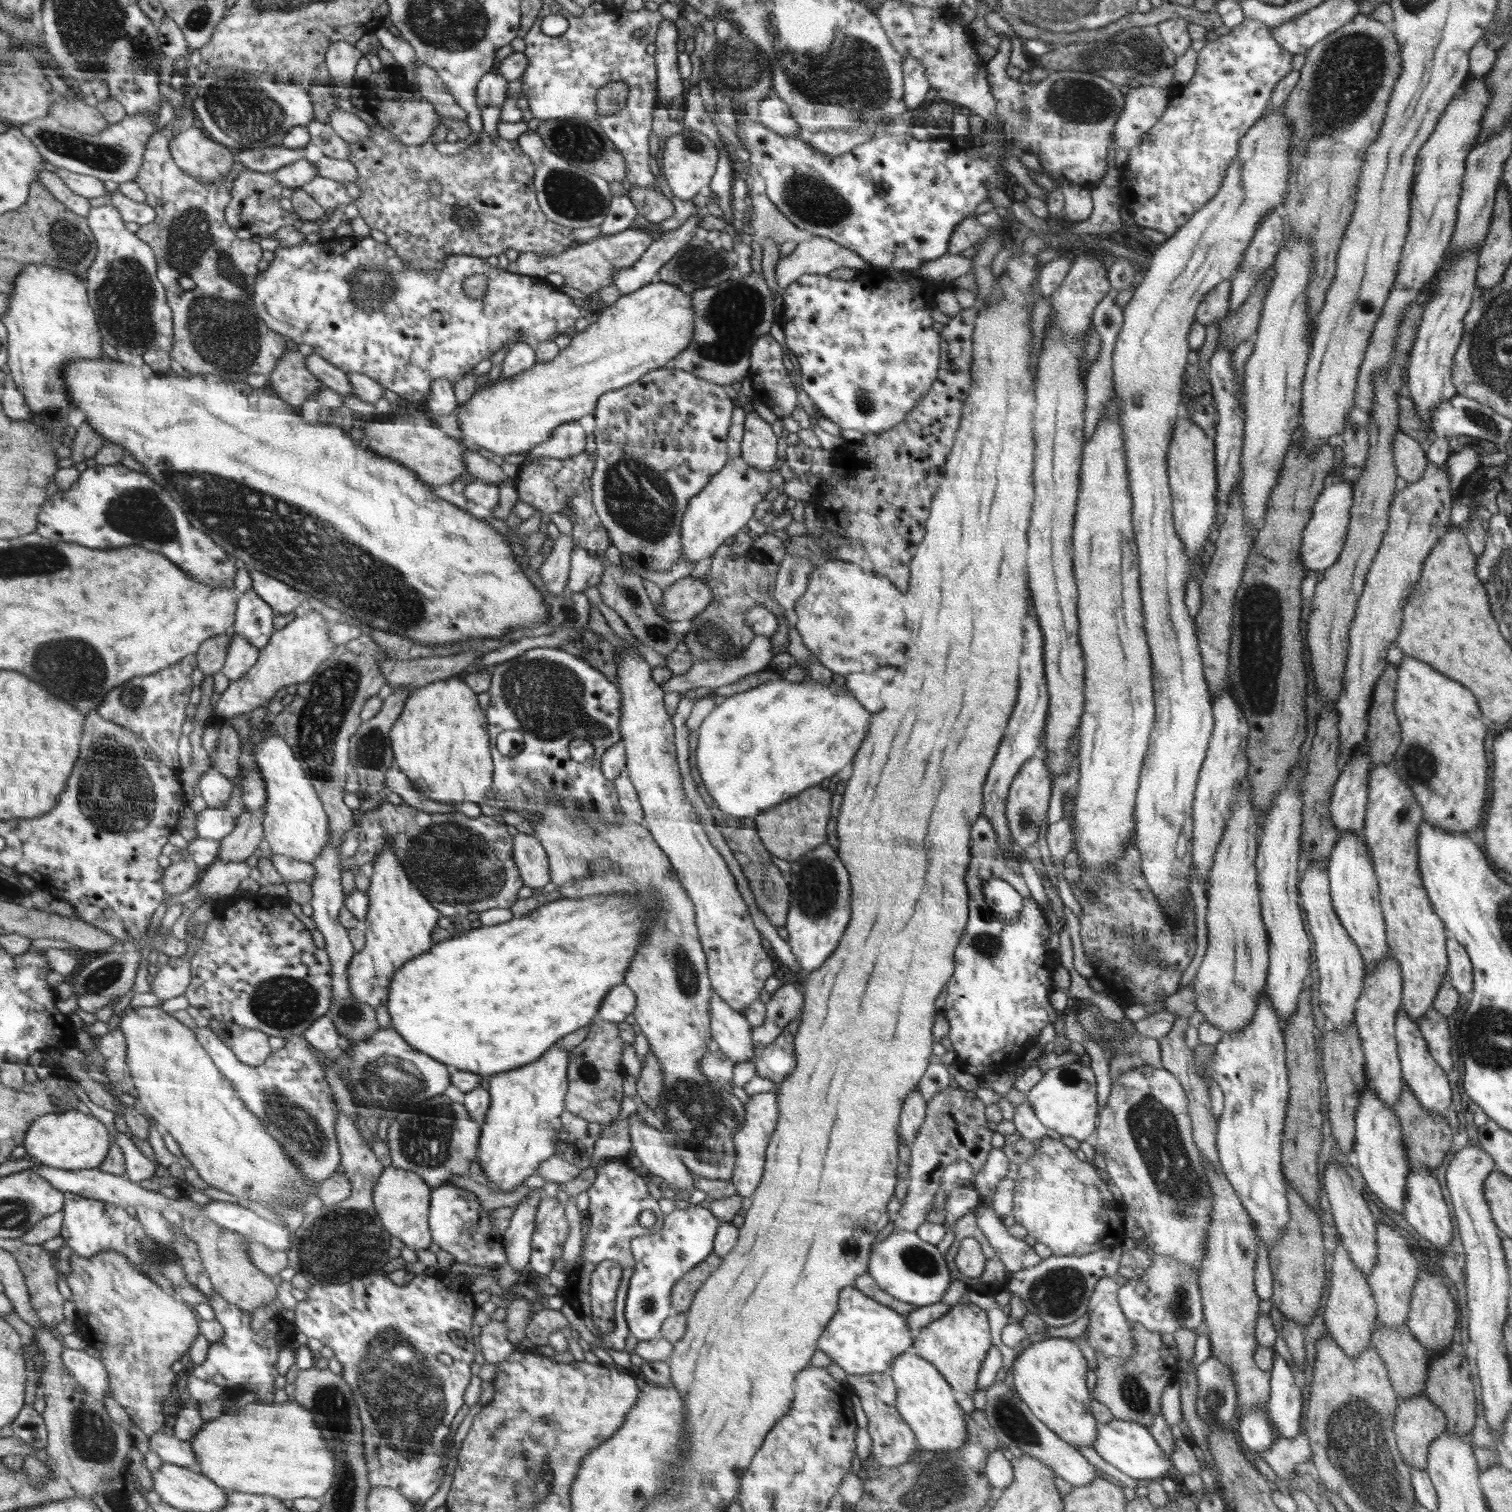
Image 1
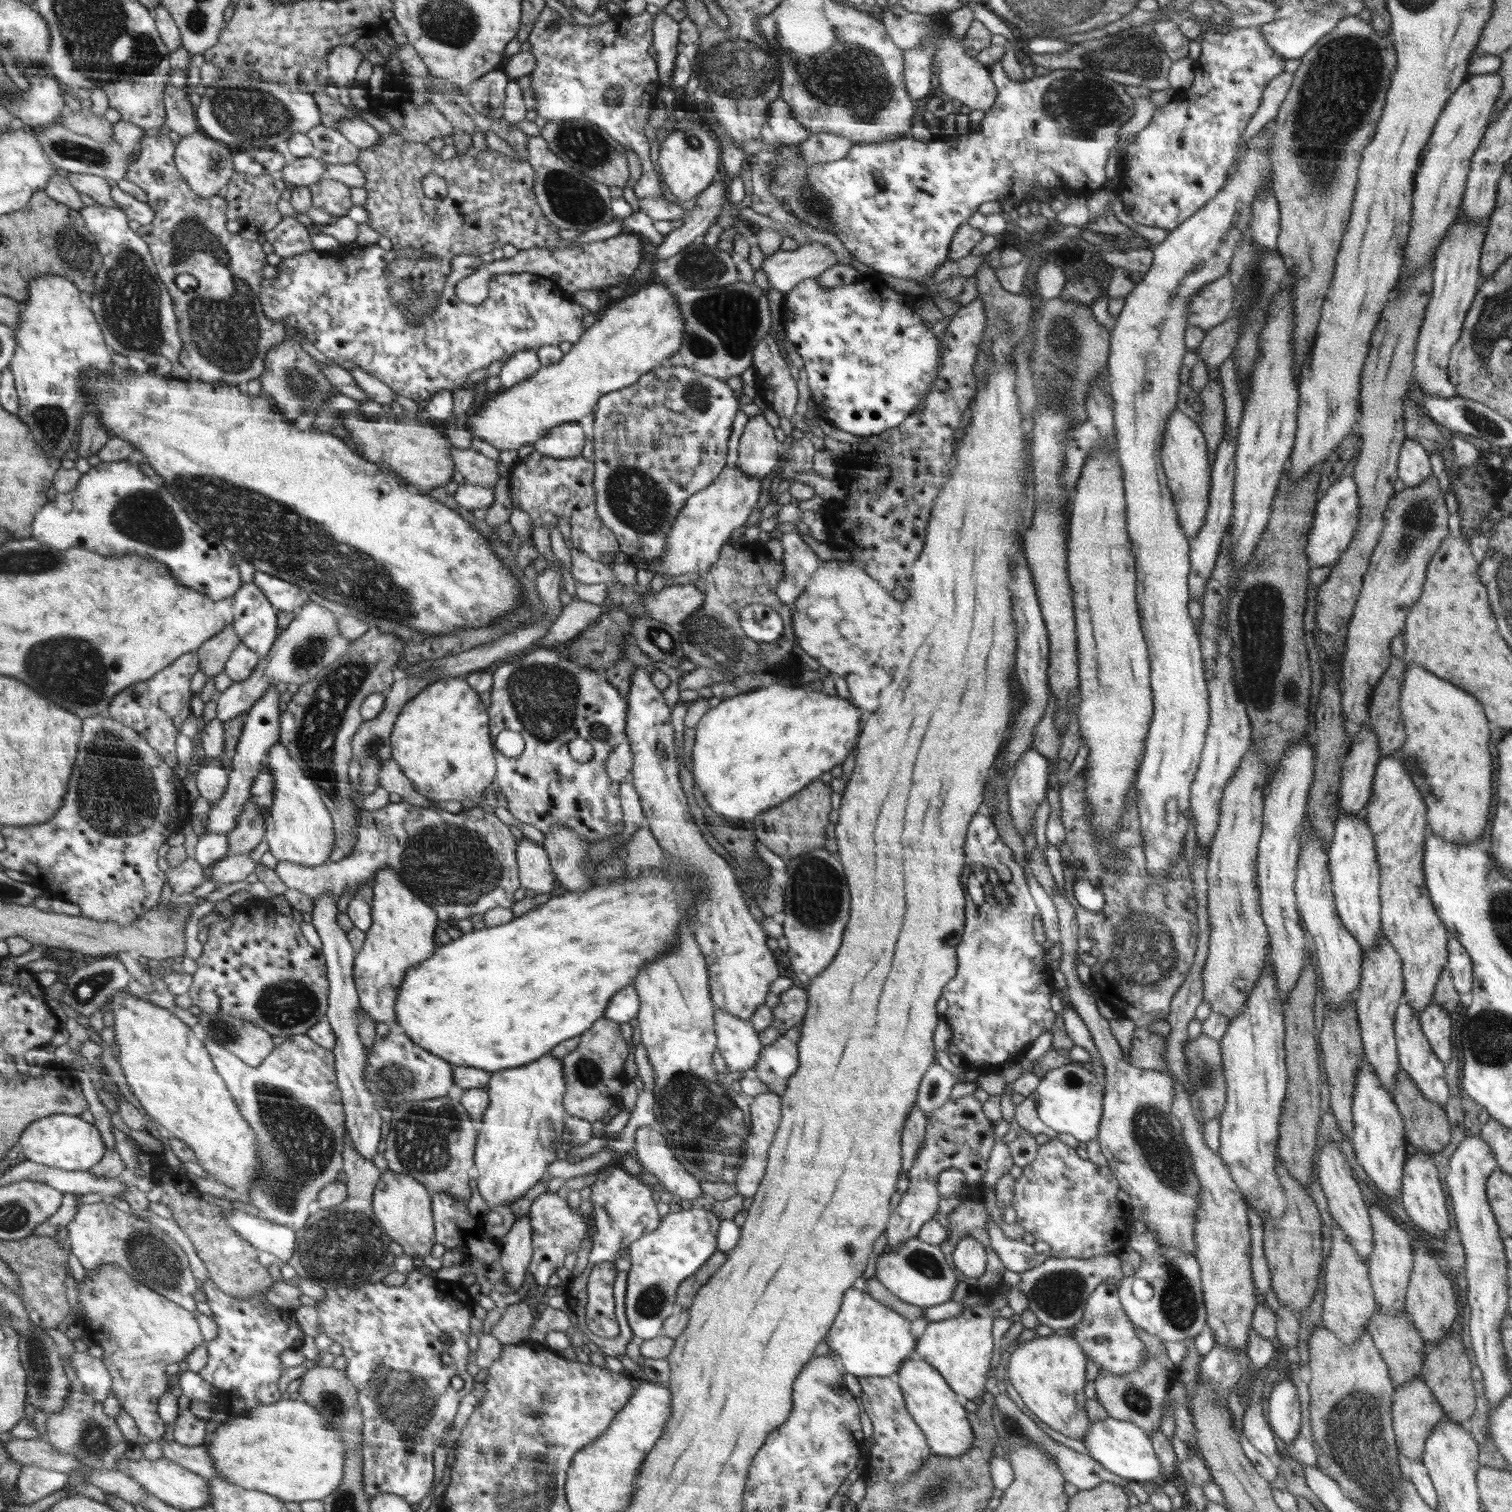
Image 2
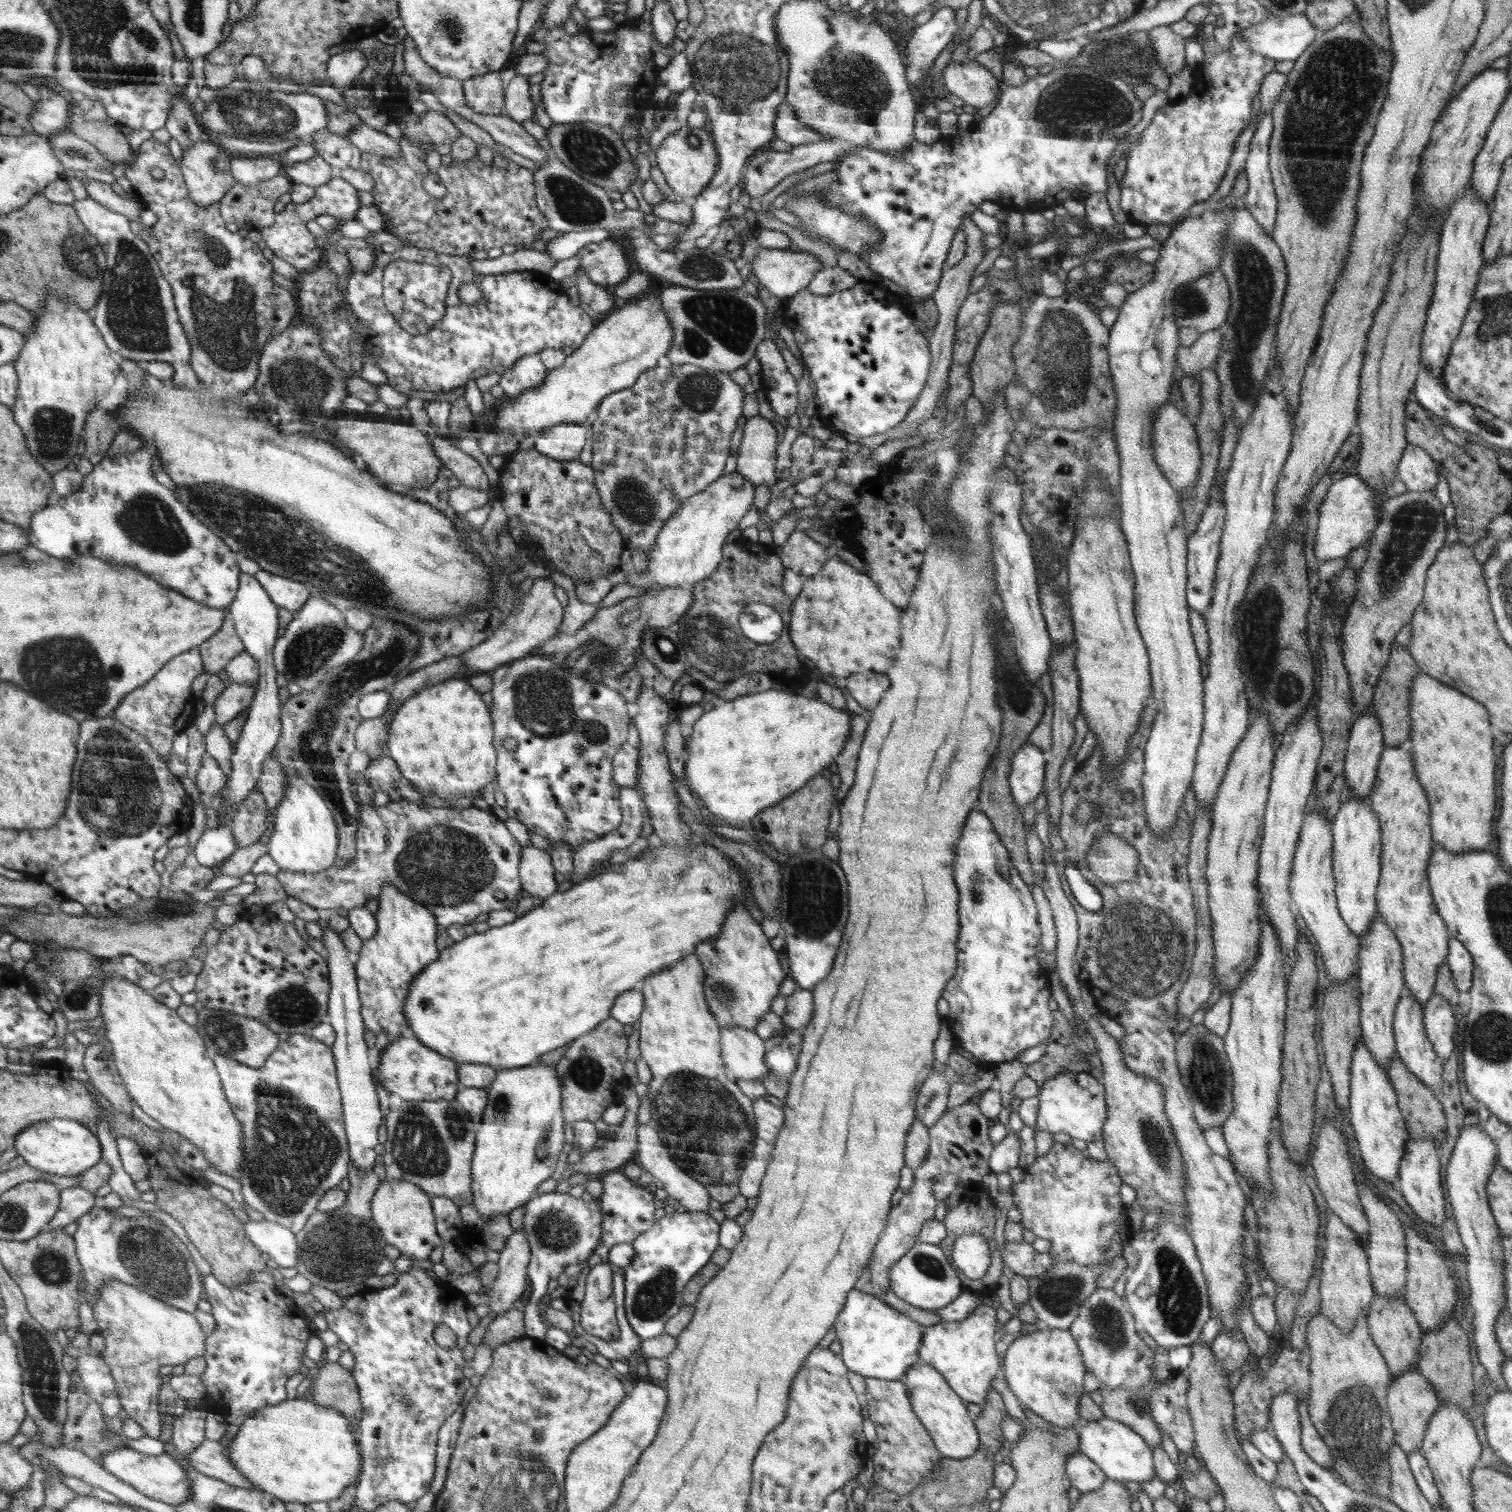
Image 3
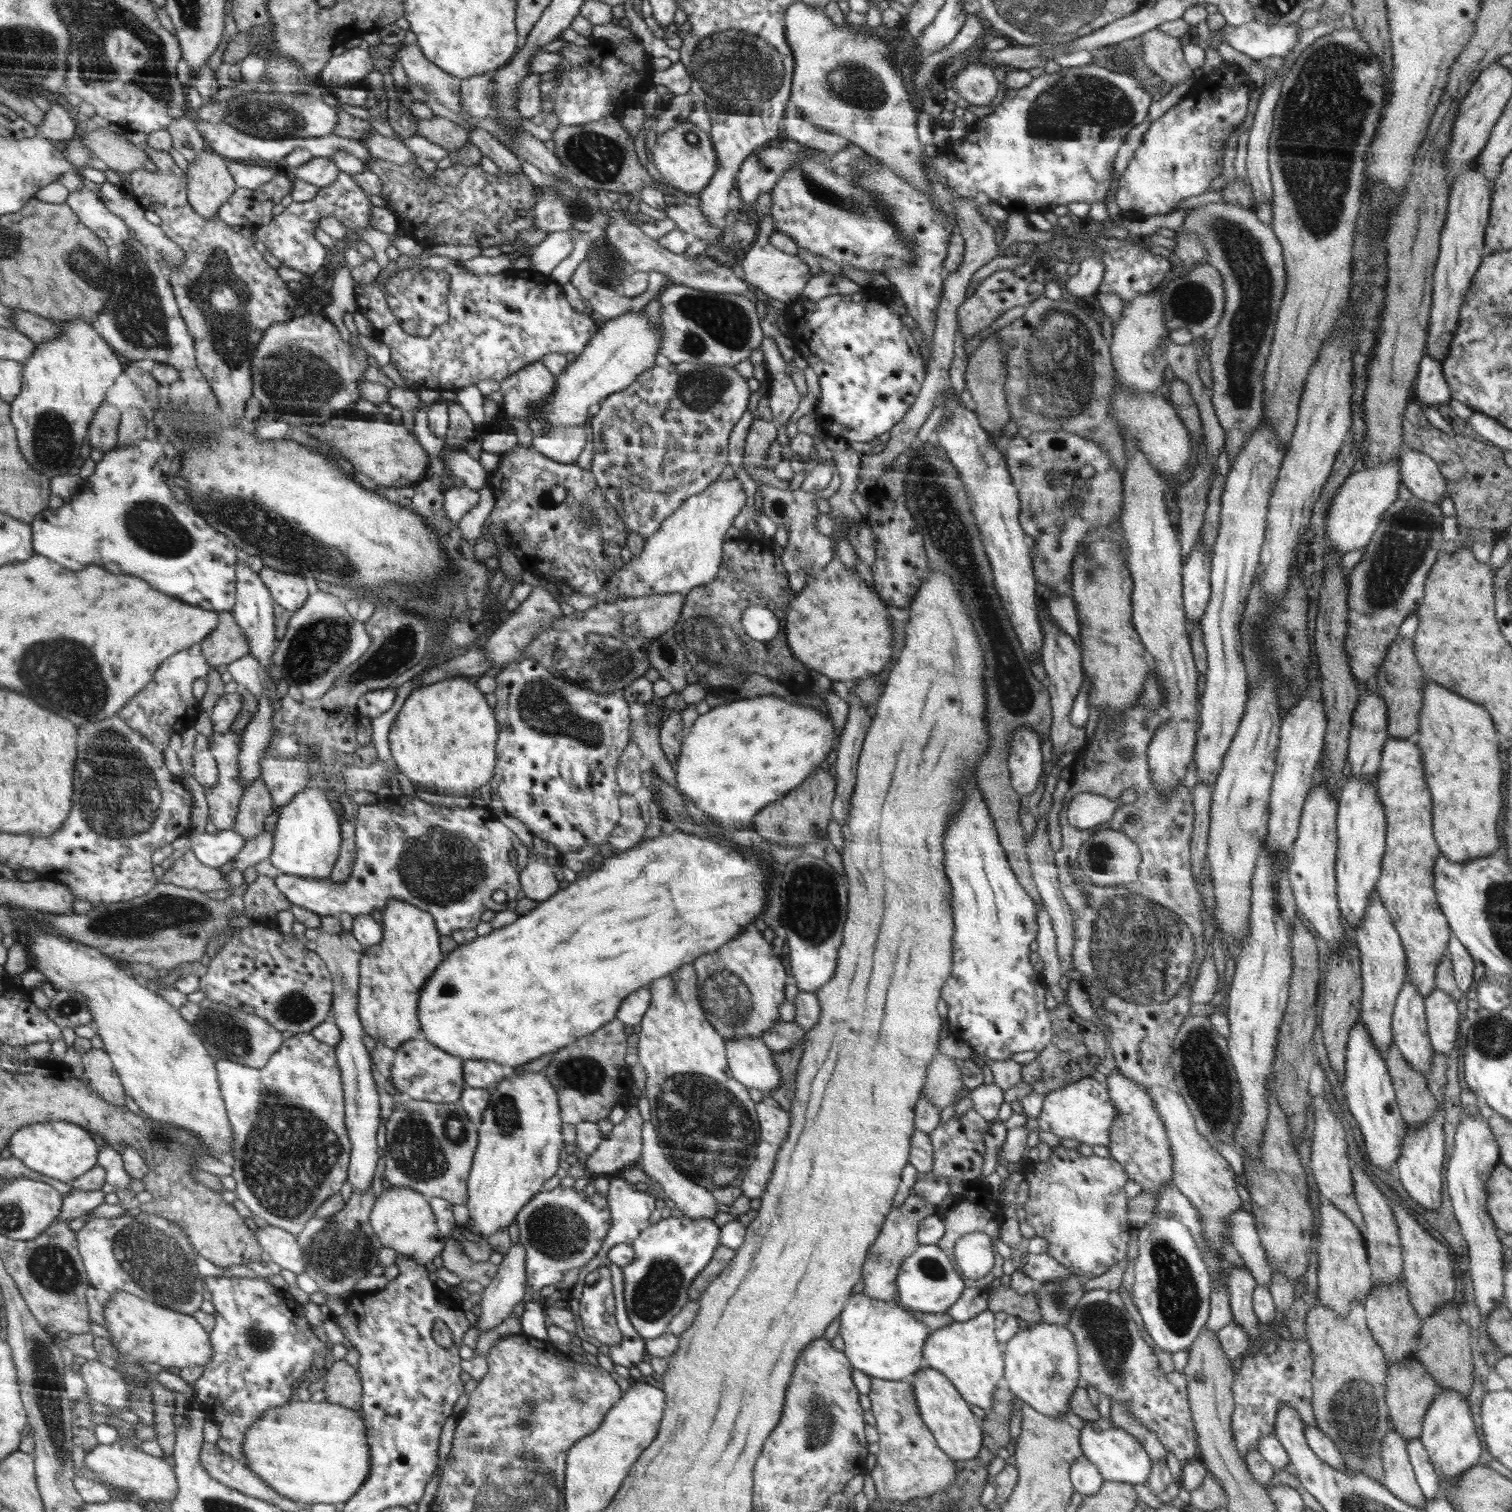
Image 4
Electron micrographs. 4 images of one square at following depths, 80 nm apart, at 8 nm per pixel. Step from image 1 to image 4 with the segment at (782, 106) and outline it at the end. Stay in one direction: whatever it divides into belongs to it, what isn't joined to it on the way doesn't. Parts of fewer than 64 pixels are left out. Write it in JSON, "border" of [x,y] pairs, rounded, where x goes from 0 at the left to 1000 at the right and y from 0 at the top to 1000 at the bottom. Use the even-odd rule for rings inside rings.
{"border":[[[521,67],[520,76],[517,79],[517,90],[548,102],[555,101],[562,95],[560,91],[532,79],[529,72],[524,67]]]}

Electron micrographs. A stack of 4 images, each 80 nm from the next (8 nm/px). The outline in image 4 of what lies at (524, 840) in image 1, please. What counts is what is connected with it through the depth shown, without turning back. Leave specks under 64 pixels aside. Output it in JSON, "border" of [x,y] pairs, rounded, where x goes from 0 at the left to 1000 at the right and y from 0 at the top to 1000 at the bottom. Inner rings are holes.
{"border":[[[354,563],[349,568],[349,573],[344,576],[344,582],[347,588],[345,593],[357,597],[364,595],[366,590],[371,588],[366,579],[366,575],[361,570],[360,565]]]}

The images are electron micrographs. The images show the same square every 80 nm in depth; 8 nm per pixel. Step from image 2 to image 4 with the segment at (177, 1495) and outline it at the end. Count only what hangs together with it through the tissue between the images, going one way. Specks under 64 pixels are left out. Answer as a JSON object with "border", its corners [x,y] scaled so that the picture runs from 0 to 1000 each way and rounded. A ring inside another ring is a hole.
{"border":[[[78,952],[72,956],[65,955],[58,961],[56,968],[63,973],[64,980],[69,983],[78,983],[85,988],[90,989],[92,993],[108,993],[112,995],[118,988],[119,981],[116,972],[109,964],[104,964],[91,959],[88,956]]]}

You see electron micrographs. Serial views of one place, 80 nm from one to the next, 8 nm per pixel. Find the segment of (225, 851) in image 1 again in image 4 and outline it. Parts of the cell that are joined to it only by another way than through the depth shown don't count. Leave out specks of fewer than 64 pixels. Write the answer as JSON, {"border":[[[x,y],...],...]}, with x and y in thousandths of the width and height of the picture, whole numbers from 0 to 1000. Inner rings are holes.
{"border":[[[171,515],[160,524],[153,548],[163,556],[170,554],[175,550],[175,544],[180,538],[181,533],[179,522]]]}

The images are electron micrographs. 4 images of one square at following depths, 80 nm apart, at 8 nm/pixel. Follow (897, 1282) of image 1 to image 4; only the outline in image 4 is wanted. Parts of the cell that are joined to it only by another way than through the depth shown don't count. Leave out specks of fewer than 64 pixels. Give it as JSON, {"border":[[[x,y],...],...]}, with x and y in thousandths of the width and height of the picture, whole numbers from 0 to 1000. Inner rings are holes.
{"border":[[[608,823],[603,831],[598,834],[594,843],[594,862],[603,866],[615,868],[625,868],[639,852],[636,845],[628,837],[626,829],[620,823]]]}

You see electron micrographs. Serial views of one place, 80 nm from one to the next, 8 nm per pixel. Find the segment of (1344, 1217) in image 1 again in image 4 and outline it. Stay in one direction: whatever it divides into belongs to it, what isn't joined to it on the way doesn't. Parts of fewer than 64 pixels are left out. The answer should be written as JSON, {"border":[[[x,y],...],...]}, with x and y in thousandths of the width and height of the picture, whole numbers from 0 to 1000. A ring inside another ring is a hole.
{"border":[[[876,724],[866,726],[866,730],[869,731],[869,751],[866,765],[866,772],[872,784],[873,791],[878,793],[885,800],[887,800],[901,815],[903,815],[901,803],[898,799],[894,786],[894,771],[891,765],[890,749],[885,739],[881,735]]]}

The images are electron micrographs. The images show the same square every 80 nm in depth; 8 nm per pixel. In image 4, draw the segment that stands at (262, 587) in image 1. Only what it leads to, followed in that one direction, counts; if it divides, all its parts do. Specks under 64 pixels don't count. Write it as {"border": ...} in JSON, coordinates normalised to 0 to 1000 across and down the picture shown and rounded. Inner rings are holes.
{"border":[[[176,375],[171,378],[171,381],[173,382],[174,386],[179,390],[181,397],[189,403],[196,405],[205,396],[200,381],[193,381],[193,380],[188,380],[181,376]]]}

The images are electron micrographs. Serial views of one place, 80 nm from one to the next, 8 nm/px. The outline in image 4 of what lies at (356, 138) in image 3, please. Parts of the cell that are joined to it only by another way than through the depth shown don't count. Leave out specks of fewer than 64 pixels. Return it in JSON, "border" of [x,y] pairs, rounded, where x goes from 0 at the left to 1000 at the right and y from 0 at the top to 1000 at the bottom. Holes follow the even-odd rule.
{"border":[[[246,87],[238,92],[237,95],[241,97],[246,104],[257,106],[259,108],[267,110],[267,108],[271,108],[271,107],[276,106],[266,93],[253,90],[249,87]]]}

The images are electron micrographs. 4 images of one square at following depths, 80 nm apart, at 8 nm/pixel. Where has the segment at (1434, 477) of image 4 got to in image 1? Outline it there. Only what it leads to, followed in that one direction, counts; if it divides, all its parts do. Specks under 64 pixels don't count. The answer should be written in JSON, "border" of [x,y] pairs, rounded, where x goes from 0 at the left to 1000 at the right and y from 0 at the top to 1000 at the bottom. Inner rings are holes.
{"border":[[[927,285],[921,290],[921,305],[924,313],[931,319],[937,319],[943,311],[944,303],[943,296]]]}

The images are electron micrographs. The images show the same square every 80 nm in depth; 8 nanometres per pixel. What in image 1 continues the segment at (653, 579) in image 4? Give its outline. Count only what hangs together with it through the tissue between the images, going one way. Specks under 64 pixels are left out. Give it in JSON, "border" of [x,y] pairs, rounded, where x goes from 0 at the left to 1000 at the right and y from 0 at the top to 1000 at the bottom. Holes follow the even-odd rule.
{"border":[[[491,302],[484,304],[455,333],[451,344],[452,366],[450,370],[456,371],[459,374],[464,369],[470,368],[471,365],[475,364],[475,361],[481,354],[485,354],[491,348],[493,348],[493,345],[497,343],[500,333],[504,332],[507,327],[519,318],[516,313],[503,312]]]}

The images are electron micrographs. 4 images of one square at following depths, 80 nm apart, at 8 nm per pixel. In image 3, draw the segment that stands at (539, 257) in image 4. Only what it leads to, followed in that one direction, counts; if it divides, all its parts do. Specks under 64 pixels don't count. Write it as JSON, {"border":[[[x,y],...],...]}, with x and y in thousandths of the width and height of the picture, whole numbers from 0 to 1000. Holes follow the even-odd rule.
{"border":[[[392,152],[392,153],[387,153],[387,153],[376,153],[373,154],[372,156],[364,159],[359,162],[359,166],[361,166],[363,168],[363,170],[368,171],[368,173],[370,173],[374,173],[376,171],[378,171],[378,169],[381,169],[382,165],[386,163],[388,163],[390,161],[397,161],[399,159],[405,157],[405,155],[402,153],[402,152]]]}

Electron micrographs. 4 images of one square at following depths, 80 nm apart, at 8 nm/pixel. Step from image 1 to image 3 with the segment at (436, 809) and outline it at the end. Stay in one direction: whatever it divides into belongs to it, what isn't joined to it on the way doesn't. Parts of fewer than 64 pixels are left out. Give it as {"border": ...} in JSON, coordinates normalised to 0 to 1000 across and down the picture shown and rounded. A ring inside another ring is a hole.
{"border":[[[253,500],[250,503],[245,503],[243,508],[234,515],[242,516],[248,523],[264,522],[265,527],[269,529],[274,530],[276,532],[282,532],[280,526],[274,522],[274,520],[263,511],[262,503],[258,500]]]}

